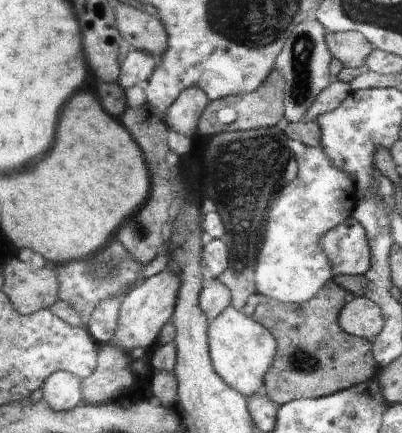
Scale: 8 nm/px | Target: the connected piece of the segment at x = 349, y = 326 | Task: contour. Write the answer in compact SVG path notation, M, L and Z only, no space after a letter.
M355 297L340 311L340 328L350 335L371 340L384 328L382 308L366 297Z

